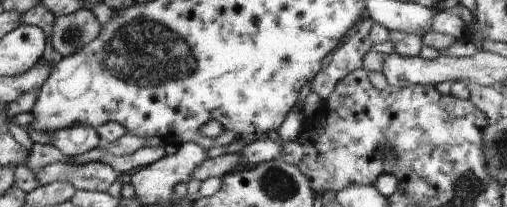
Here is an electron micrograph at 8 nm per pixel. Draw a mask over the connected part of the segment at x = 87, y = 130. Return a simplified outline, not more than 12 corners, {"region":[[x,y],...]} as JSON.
{"region":[[94,127],[51,131],[52,146],[67,159],[102,143]]}

